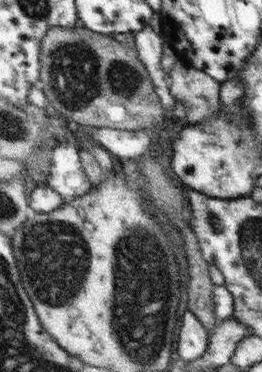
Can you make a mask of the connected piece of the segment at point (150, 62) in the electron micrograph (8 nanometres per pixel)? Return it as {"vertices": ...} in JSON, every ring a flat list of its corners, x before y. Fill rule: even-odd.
{"vertices":[[148,25,144,30,136,33,136,42,139,50,139,57,145,63,157,87,157,93,161,95,162,104,166,106,168,117,175,117,174,109,176,99,170,95,170,85,166,71,162,68,164,56,165,36,160,36]]}

